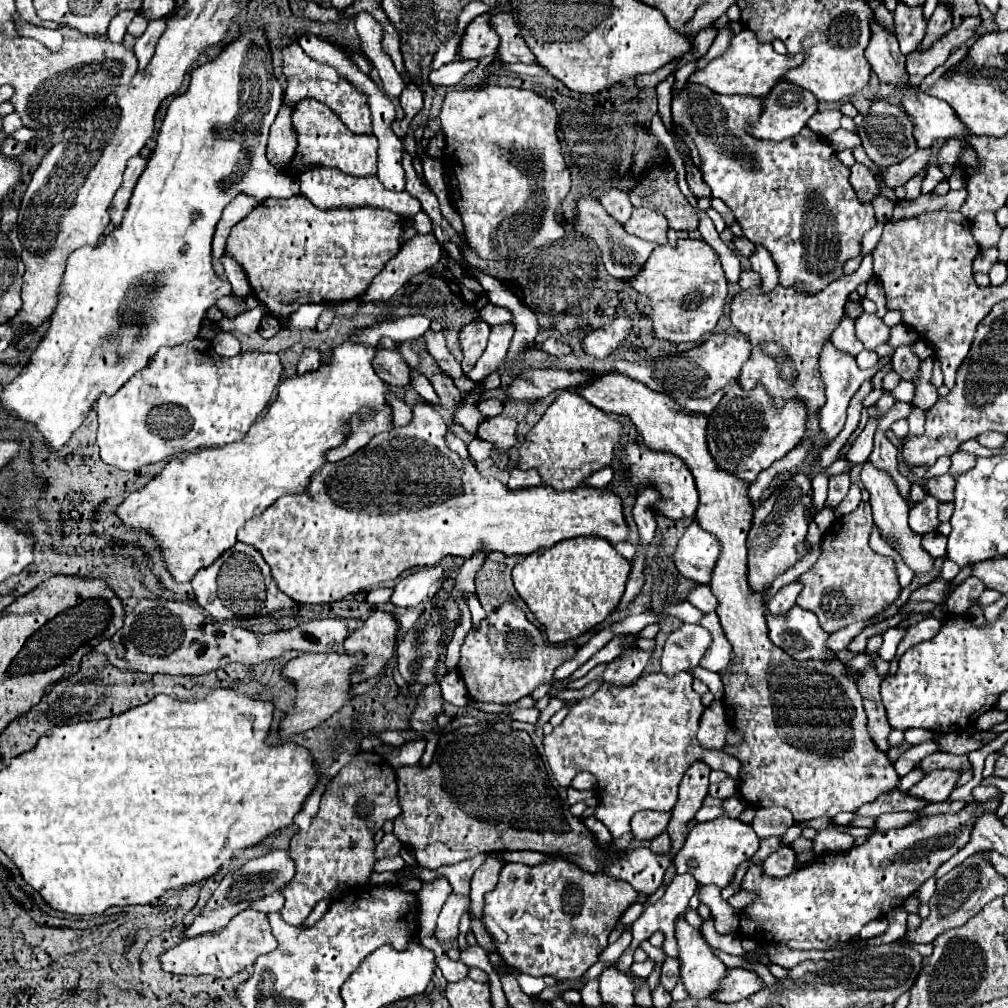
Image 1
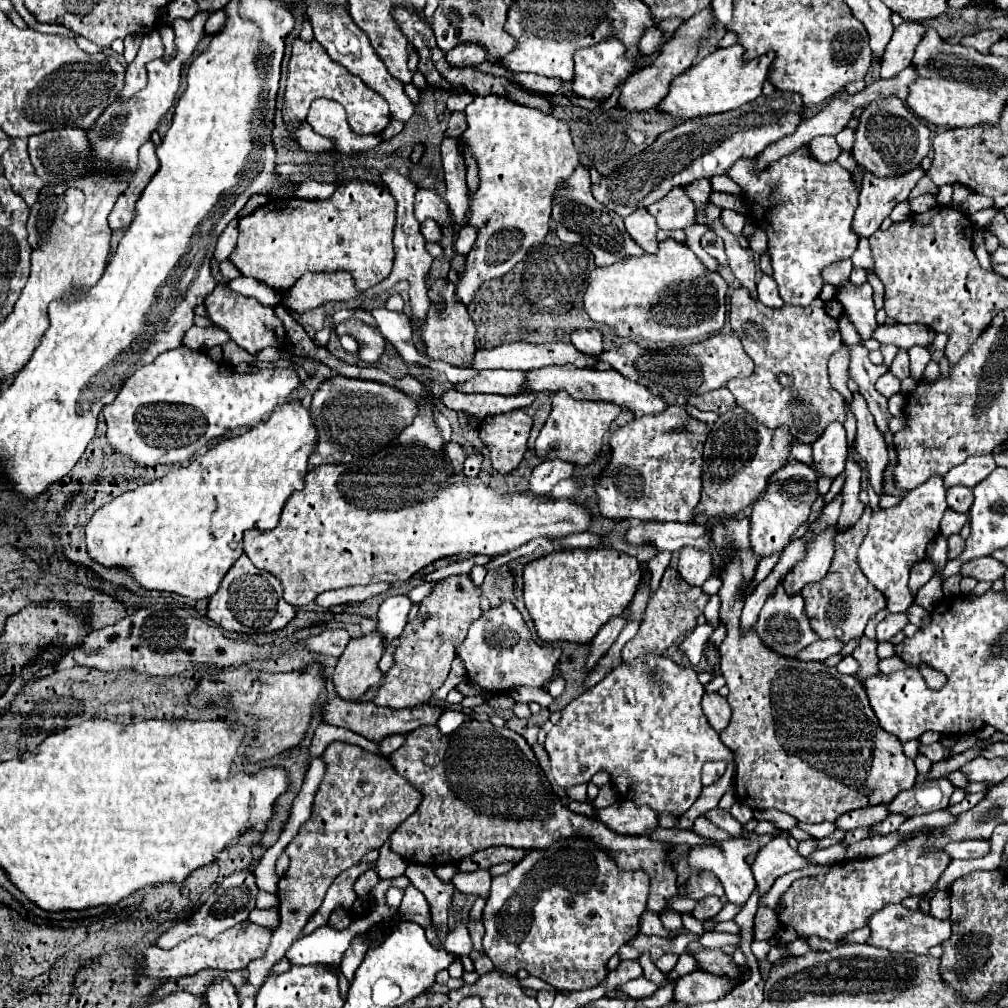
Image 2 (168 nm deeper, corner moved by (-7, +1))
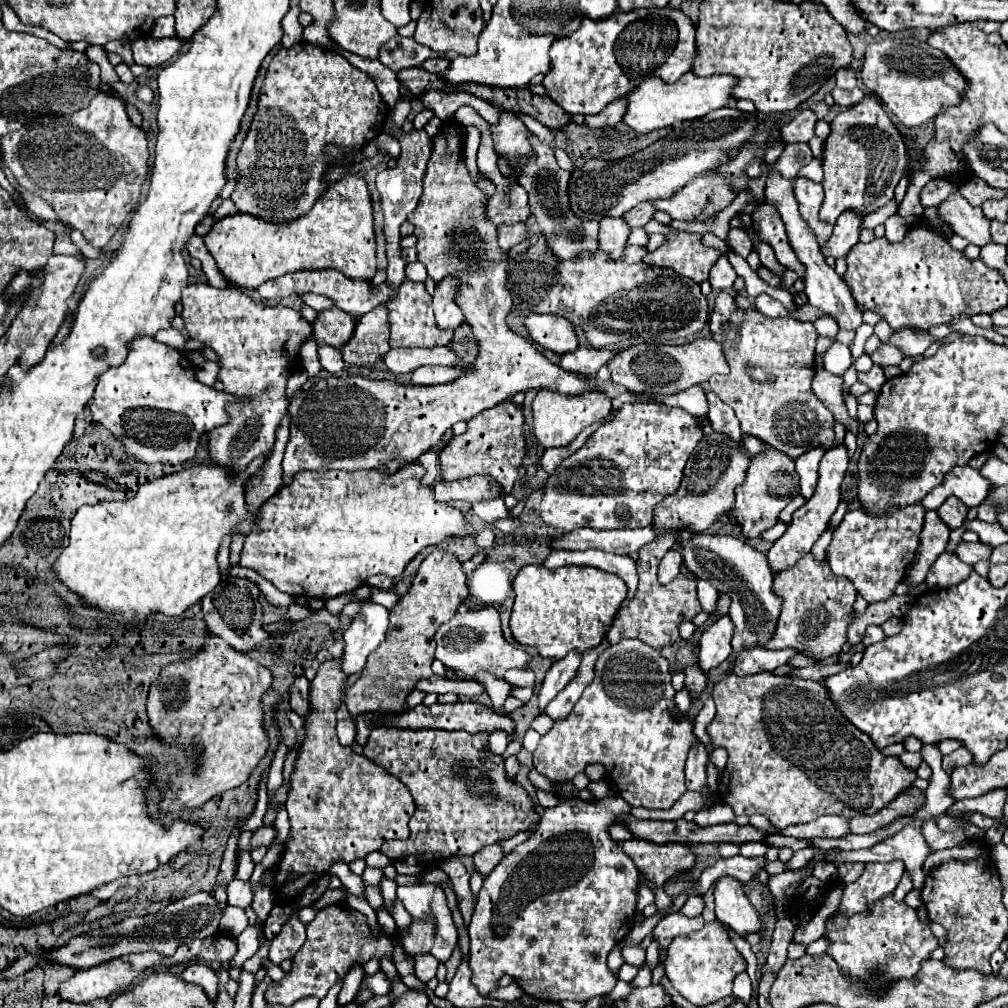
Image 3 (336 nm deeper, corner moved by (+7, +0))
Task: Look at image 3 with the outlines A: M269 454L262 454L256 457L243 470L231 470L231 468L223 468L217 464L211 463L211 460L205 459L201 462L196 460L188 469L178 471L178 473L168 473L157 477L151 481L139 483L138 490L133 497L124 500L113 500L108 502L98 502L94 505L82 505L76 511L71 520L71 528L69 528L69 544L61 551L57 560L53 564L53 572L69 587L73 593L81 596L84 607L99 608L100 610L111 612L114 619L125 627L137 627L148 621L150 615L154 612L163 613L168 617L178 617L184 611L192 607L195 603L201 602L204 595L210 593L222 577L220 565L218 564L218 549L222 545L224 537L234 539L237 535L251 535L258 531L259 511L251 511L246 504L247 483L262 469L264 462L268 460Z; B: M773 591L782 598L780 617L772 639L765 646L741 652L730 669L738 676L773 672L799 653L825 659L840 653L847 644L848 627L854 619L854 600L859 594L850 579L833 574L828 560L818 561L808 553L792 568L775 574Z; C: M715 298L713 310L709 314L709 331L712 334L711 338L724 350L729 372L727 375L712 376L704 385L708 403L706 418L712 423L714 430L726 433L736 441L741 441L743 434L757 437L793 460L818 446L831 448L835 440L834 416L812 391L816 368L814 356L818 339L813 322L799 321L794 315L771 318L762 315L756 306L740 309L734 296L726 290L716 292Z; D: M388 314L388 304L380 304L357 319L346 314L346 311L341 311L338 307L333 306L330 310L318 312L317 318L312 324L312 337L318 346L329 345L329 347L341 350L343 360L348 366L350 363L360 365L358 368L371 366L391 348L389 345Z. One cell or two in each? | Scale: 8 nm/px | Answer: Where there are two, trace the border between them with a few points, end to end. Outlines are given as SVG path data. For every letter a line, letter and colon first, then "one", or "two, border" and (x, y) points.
A: one
B: two, border (764, 647), (772, 649), (788, 647), (801, 652)
C: two, border (706, 384), (732, 409), (739, 422), (742, 434)
D: two, border (356, 319), (351, 337), (343, 345), (342, 350)

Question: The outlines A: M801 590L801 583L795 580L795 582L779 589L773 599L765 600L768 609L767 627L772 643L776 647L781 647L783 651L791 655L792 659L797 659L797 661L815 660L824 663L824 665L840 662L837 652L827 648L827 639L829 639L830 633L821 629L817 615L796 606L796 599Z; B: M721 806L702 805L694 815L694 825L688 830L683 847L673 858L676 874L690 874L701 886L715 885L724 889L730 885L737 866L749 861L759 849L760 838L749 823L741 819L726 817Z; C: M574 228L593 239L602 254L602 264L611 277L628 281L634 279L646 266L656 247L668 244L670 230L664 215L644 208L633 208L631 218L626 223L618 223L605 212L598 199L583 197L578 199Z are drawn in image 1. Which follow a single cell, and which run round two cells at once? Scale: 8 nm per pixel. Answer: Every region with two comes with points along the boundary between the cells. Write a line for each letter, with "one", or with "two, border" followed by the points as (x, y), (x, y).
A: two, border (795, 606), (784, 614), (768, 614)
B: two, border (724, 816), (720, 815), (704, 822), (694, 822)
C: two, border (624, 224), (623, 227), (631, 234), (653, 241), (658, 245)

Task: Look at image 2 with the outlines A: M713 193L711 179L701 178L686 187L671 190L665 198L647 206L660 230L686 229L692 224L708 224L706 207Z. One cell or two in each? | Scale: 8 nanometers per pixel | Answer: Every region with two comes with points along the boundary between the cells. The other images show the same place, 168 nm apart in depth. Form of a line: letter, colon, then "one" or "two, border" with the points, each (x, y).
A: two, border (684, 187), (686, 196), (694, 207), (695, 222)

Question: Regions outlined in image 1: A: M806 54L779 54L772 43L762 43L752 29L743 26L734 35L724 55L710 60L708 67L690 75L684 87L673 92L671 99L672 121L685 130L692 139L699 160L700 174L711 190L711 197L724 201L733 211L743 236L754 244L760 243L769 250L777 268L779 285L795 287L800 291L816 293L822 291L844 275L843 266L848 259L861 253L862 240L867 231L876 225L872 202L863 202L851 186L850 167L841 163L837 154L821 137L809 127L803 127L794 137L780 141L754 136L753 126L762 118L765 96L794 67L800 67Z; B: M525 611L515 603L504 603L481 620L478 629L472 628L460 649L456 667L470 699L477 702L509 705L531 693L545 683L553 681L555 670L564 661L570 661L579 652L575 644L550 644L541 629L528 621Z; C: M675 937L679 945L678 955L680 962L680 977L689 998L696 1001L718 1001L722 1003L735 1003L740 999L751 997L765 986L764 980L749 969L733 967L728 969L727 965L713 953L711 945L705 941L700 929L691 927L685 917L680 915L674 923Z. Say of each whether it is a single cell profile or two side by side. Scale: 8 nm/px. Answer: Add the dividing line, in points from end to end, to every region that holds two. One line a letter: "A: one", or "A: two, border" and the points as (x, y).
A: two, border (688, 82), (700, 83), (721, 94), (764, 96)
B: one
C: two, border (728, 969), (721, 982), (721, 988), (716, 994), (717, 1000)

